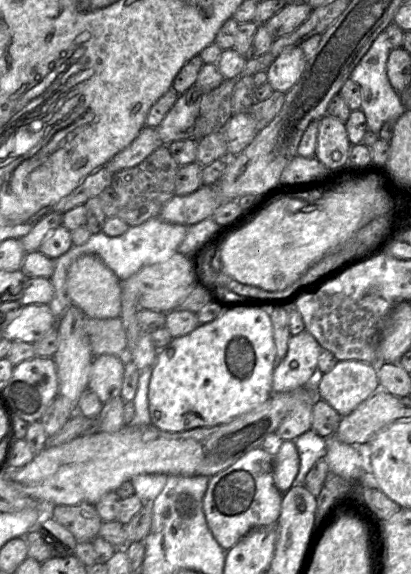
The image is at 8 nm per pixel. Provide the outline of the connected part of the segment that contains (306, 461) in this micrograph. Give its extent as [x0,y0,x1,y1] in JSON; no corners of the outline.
[293,430,326,486]

